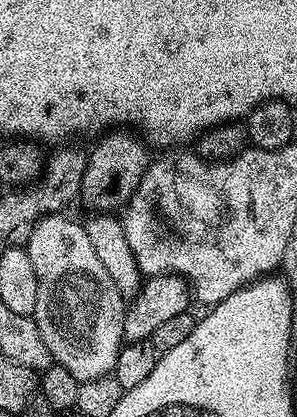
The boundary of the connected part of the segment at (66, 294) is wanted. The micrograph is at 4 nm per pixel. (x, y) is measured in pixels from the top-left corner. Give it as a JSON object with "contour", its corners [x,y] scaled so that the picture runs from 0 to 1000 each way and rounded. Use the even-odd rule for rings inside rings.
{"contour":[[[168,513],[131,525],[121,544],[108,552],[108,564],[88,583],[88,597],[101,614],[101,633],[114,633],[114,662],[128,662],[128,729],[121,731],[114,760],[128,777],[128,796],[141,796],[141,815],[155,815],[155,835],[168,835],[178,861],[199,875],[215,878],[256,906],[269,909],[273,916],[286,916],[290,911],[316,911],[320,906],[347,906],[374,899],[391,885],[397,844],[404,842],[404,832],[421,827],[418,755],[424,751],[424,717],[404,707],[397,691],[384,691],[384,671],[370,671],[370,652],[357,652],[343,624],[330,624],[330,614],[303,585],[303,566],[290,566],[279,540],[266,530],[253,532],[242,523],[215,520],[229,518]]]}

